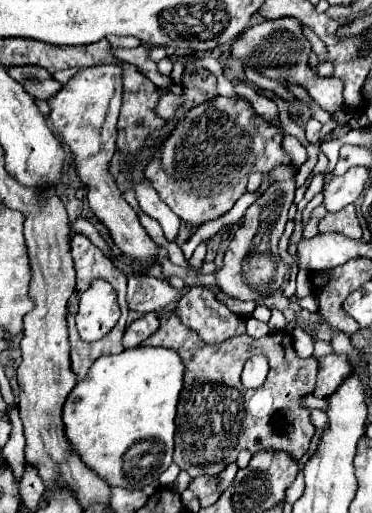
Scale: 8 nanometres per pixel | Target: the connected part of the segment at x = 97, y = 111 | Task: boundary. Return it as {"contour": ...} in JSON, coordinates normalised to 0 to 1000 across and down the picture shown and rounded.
{"contour":[[[320,125],[293,129],[239,129],[202,144],[169,175],[132,195],[137,207],[137,242],[164,261],[169,277],[191,288],[202,308],[207,335],[218,351],[234,359],[234,390],[250,417],[266,433],[293,448],[298,468],[315,476],[325,495],[347,503],[352,530],[384,534],[384,522],[401,522],[422,511],[427,480],[401,464],[390,444],[379,441],[368,413],[331,390],[325,370],[315,366],[304,343],[293,339],[293,316],[309,300],[315,273],[315,226],[331,199],[331,136]]]}

